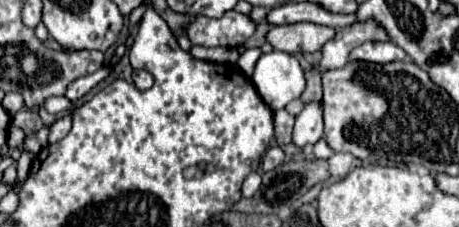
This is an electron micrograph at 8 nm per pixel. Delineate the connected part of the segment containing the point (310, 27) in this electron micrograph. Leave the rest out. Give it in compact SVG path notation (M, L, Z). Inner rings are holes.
M293 23L293 25L279 25L267 33L267 41L273 49L297 53L299 45L311 45L311 39L331 39L335 37L333 27L323 27L315 23Z

